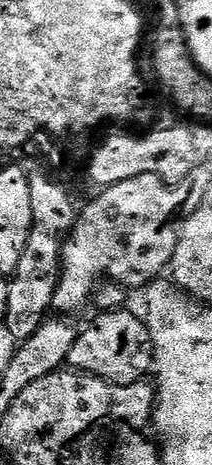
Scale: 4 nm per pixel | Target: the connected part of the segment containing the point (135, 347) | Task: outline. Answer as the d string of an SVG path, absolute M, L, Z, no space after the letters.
M129 309L120 311L106 311L96 316L98 319L89 328L78 334L75 345L71 345L68 366L75 371L82 371L85 375L94 375L97 379L107 379L110 383L140 383L145 375L154 370L153 342L149 336L149 326L145 324L140 314L132 315Z

